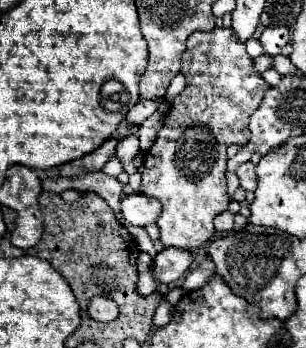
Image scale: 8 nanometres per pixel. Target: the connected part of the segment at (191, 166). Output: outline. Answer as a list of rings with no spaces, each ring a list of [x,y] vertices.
[[[215,28],[211,32],[193,32],[187,40],[187,50],[181,58],[181,74],[185,76],[187,86],[173,100],[157,140],[143,158],[145,172],[141,174],[139,194],[157,198],[163,204],[163,212],[157,218],[161,244],[165,248],[183,248],[191,252],[201,248],[215,236],[213,218],[225,212],[227,204],[231,202],[225,180],[227,148],[231,144],[245,146],[249,138],[249,116],[261,104],[261,98],[269,90],[269,84],[253,70],[253,60],[245,52],[245,44],[233,42],[233,34],[229,28]]]

